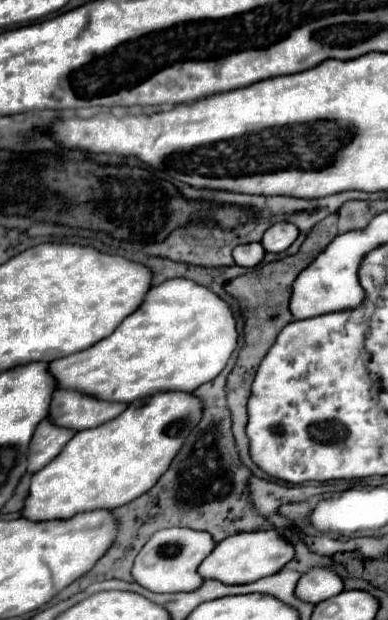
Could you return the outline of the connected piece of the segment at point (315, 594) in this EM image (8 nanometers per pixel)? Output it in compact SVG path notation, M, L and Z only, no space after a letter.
M314 568L302 574L294 594L298 594L298 598L302 598L304 602L318 604L340 594L342 590L344 590L344 582L336 572L332 572L330 568Z

